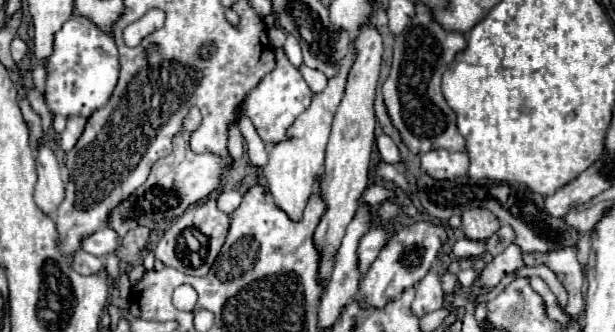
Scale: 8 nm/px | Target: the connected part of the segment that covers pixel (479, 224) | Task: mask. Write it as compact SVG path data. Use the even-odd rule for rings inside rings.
M470 208L462 214L462 232L470 240L488 240L498 228L498 218L486 208Z

